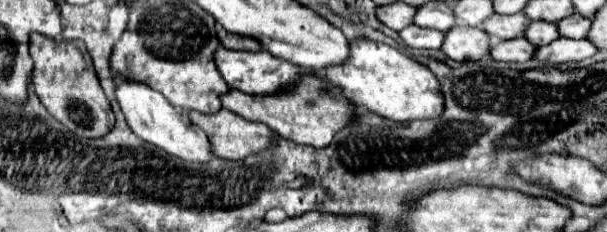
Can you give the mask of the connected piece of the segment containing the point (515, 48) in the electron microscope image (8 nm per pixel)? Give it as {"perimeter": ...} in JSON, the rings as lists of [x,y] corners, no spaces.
{"perimeter":[[[512,38],[504,42],[496,42],[490,46],[490,58],[500,62],[526,62],[532,58],[536,50],[534,44],[528,44],[524,38]]]}

